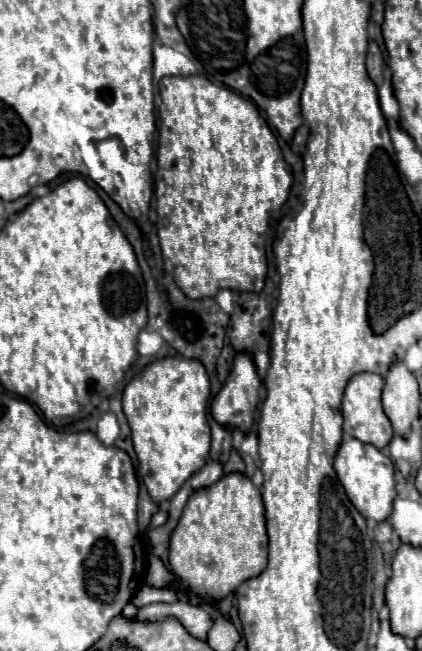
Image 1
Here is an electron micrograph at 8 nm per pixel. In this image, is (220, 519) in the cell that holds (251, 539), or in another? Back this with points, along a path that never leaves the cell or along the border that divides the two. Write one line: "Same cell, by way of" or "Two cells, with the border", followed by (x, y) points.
Same cell, by way of (234, 529)

